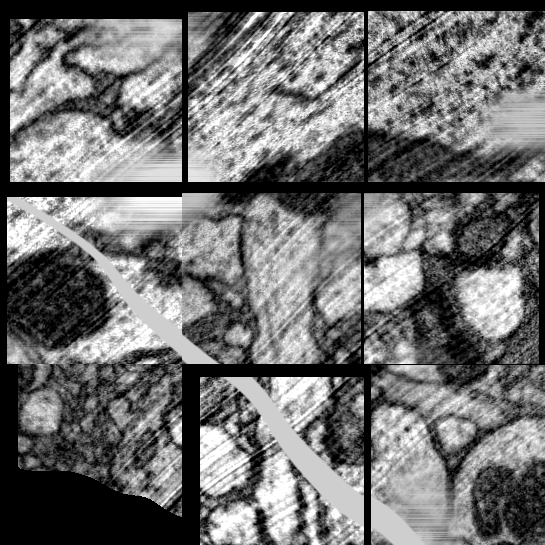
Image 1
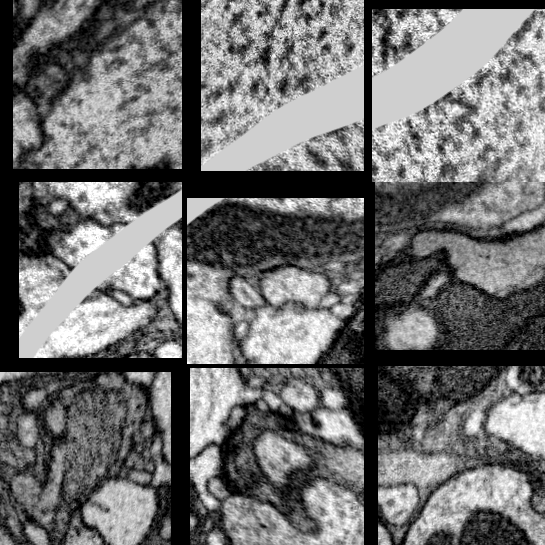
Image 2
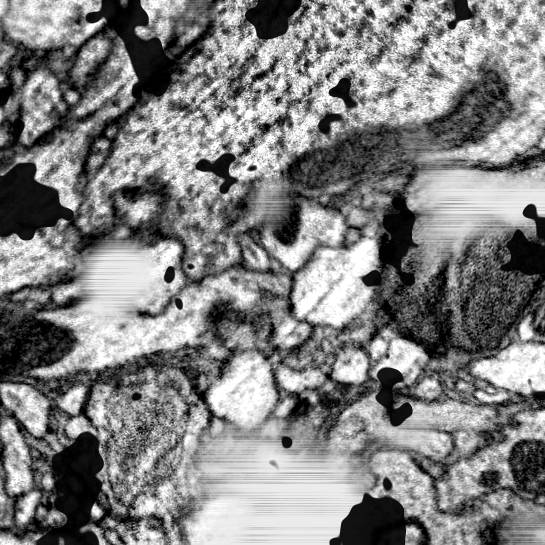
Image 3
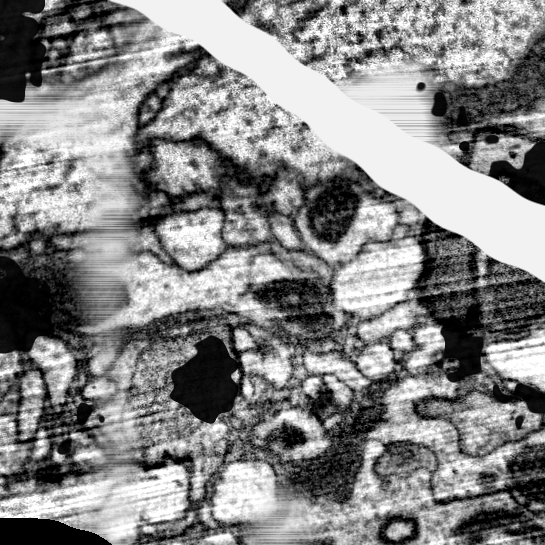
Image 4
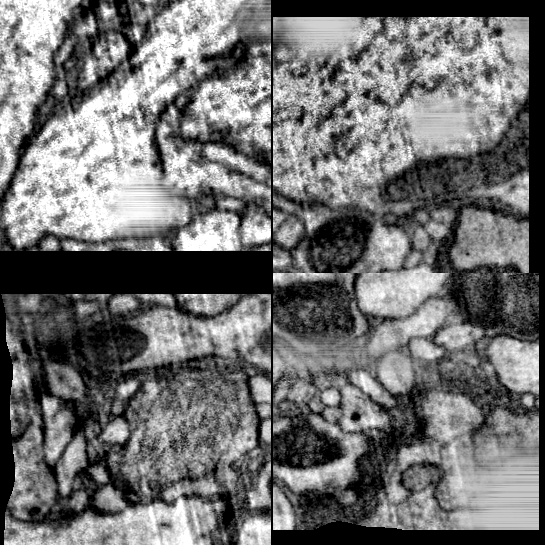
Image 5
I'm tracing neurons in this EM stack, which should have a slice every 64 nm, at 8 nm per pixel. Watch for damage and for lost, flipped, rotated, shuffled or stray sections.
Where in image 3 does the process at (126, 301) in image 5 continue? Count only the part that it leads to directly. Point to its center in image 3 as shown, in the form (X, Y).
(68, 293)

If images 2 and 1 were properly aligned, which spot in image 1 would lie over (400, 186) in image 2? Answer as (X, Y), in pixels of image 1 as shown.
(482, 143)

